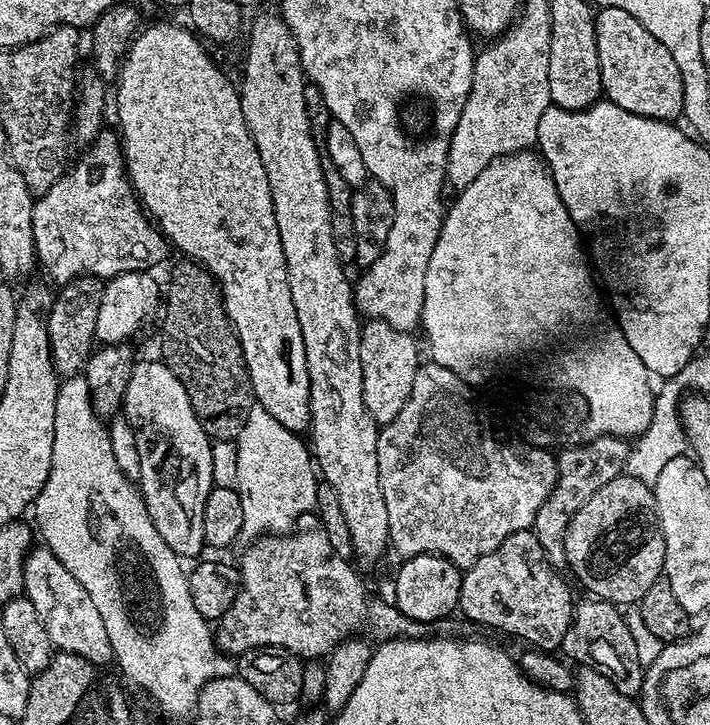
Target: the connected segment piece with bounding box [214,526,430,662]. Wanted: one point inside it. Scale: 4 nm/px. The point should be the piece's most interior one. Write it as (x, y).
(295, 592)

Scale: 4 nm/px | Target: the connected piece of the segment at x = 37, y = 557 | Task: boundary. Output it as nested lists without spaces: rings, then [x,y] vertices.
[[[47,546],[33,547],[24,560],[23,595],[34,602],[34,610],[38,610],[38,618],[42,618],[46,634],[50,634],[53,649],[78,654],[97,666],[113,663],[112,647],[106,638],[106,625],[94,607],[94,601],[90,599],[90,594],[86,594],[86,590],[82,590],[82,582],[78,582],[78,578],[74,578],[74,574],[70,574],[62,562],[58,562]]]

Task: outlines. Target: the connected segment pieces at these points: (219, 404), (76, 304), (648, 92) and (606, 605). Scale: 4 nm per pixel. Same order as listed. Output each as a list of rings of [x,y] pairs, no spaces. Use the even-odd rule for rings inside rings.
[[[187,258],[172,272],[166,282],[166,303],[162,308],[164,325],[160,328],[159,359],[186,386],[186,394],[190,394],[190,406],[194,406],[194,414],[202,422],[206,434],[212,440],[235,441],[242,426],[246,426],[246,418],[254,406],[250,374],[246,370],[246,358],[239,338],[232,325],[232,319],[224,309],[224,296],[220,293],[219,283],[208,273],[208,269]]]
[[[87,275],[71,280],[55,293],[52,309],[49,310],[46,319],[52,361],[56,367],[57,377],[67,378],[83,373],[88,357],[92,355],[94,345],[97,343],[96,322],[101,289],[101,281],[94,276]]]
[[[600,8],[595,13],[596,41],[598,42],[598,70],[603,95],[611,104],[655,120],[675,121],[683,113],[682,76],[674,58],[638,18],[626,10]]]
[[[584,599],[588,600],[581,604],[579,601],[573,607],[572,625],[560,640],[563,655],[573,665],[598,670],[602,678],[610,678],[610,682],[614,682],[614,686],[618,686],[622,694],[635,697],[644,681],[645,665],[638,662],[638,650],[634,647],[634,638],[624,627],[621,609],[609,600]]]

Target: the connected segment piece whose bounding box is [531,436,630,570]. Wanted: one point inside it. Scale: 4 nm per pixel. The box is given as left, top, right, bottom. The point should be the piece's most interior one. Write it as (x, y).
(581, 469)

